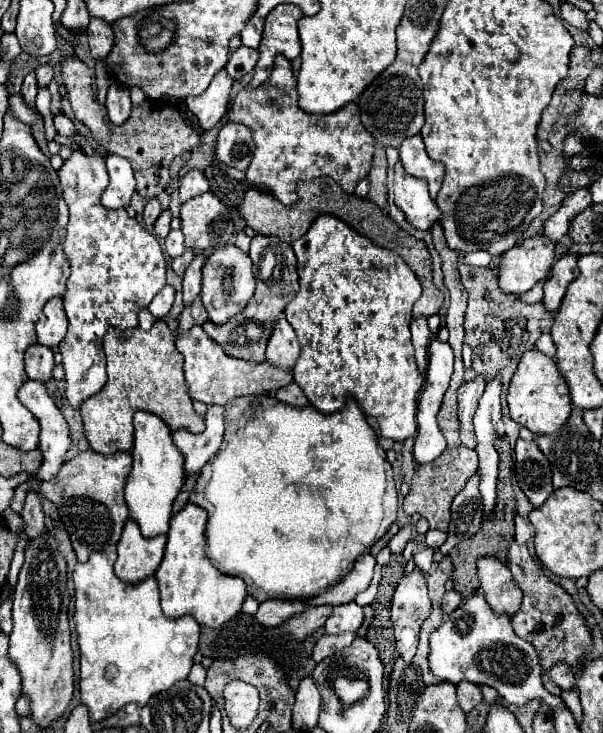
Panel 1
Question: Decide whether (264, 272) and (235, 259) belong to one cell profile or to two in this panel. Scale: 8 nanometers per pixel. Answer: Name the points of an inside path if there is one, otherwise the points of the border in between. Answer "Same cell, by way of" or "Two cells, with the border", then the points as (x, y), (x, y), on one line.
Two cells, with the border (232, 318), (246, 310), (247, 304), (253, 298), (256, 290), (253, 263), (248, 253)

